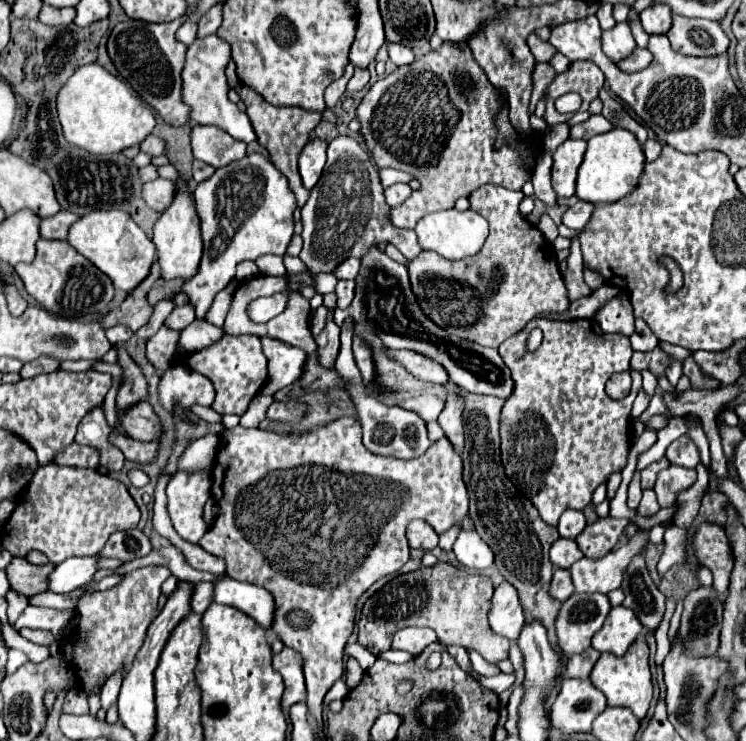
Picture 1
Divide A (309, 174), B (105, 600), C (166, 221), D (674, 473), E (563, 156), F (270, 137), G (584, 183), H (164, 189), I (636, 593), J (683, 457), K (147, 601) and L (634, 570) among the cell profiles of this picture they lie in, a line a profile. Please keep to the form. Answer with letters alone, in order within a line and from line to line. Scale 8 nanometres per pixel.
A
B K
C
D
E
F
G
H
I L
J

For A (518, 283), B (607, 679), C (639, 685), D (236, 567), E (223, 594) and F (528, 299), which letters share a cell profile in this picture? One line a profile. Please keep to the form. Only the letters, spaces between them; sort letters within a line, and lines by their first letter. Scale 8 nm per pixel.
A F
B C
D
E

